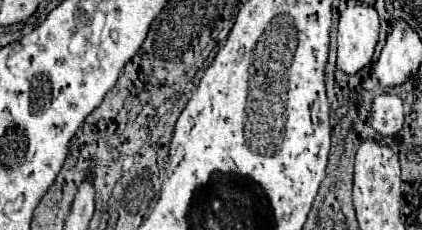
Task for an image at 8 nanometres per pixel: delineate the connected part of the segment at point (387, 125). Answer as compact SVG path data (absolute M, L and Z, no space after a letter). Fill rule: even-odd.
M381 93L373 99L371 123L381 137L395 135L403 127L403 101L393 93Z

